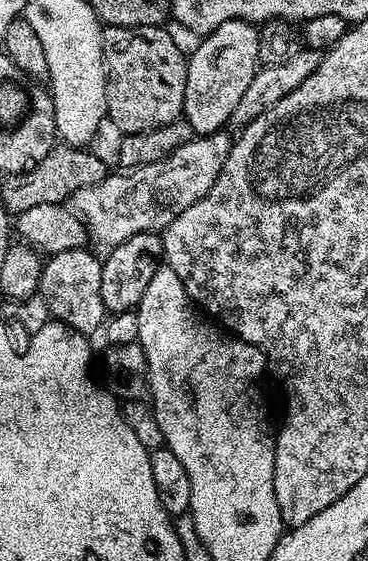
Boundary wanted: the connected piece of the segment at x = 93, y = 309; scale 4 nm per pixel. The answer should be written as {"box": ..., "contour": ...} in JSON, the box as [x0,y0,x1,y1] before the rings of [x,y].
{"box":[38,246,106,336],"contour":[[[82,246],[51,255],[43,265],[38,289],[51,317],[81,334],[92,336],[106,320],[103,300],[99,294],[101,270],[99,259],[90,255]]]}

